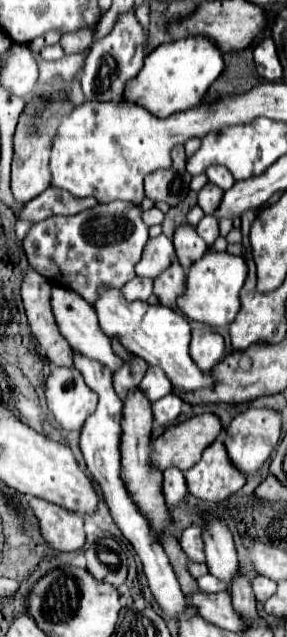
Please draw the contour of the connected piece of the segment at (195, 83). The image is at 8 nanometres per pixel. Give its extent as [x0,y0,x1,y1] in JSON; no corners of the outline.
[125,36,223,118]

